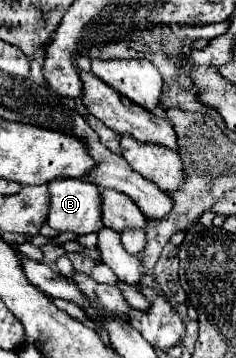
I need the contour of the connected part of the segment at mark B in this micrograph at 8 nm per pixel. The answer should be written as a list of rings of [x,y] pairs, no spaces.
[[[56,179],[54,183],[48,183],[50,189],[50,213],[48,213],[48,225],[62,233],[62,231],[74,231],[78,235],[84,233],[96,233],[102,225],[102,193],[94,183],[88,183],[84,179]]]

